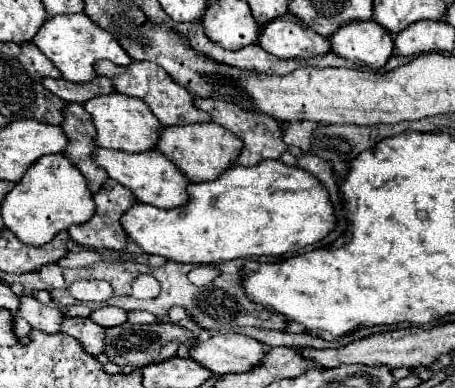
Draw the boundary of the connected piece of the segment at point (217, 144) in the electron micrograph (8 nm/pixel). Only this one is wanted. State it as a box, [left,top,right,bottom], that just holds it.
[156,123,242,183]

